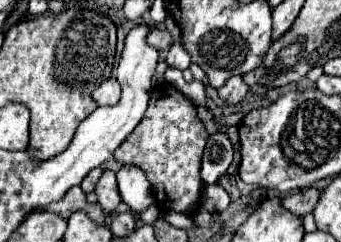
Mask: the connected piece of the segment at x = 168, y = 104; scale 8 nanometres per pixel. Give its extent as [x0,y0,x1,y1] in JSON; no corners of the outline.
[117,84,209,216]

